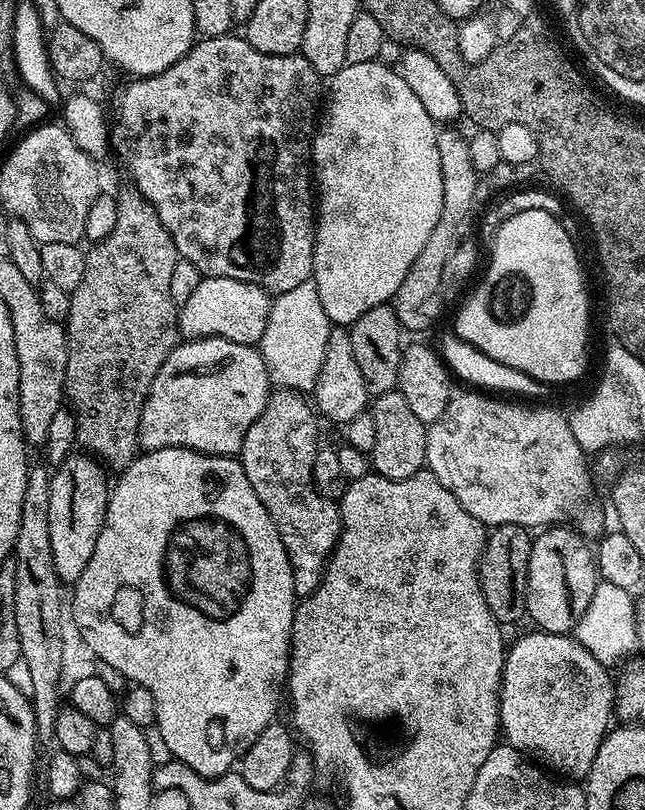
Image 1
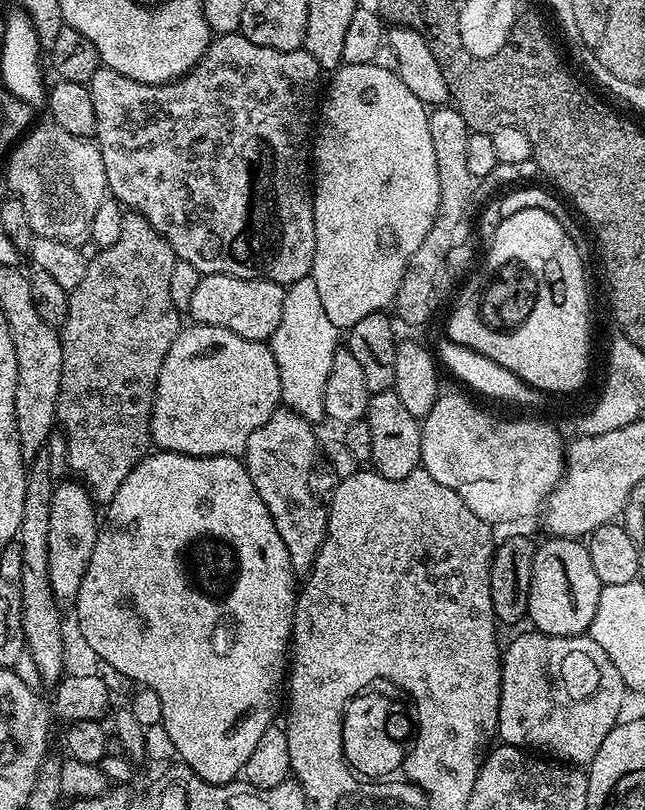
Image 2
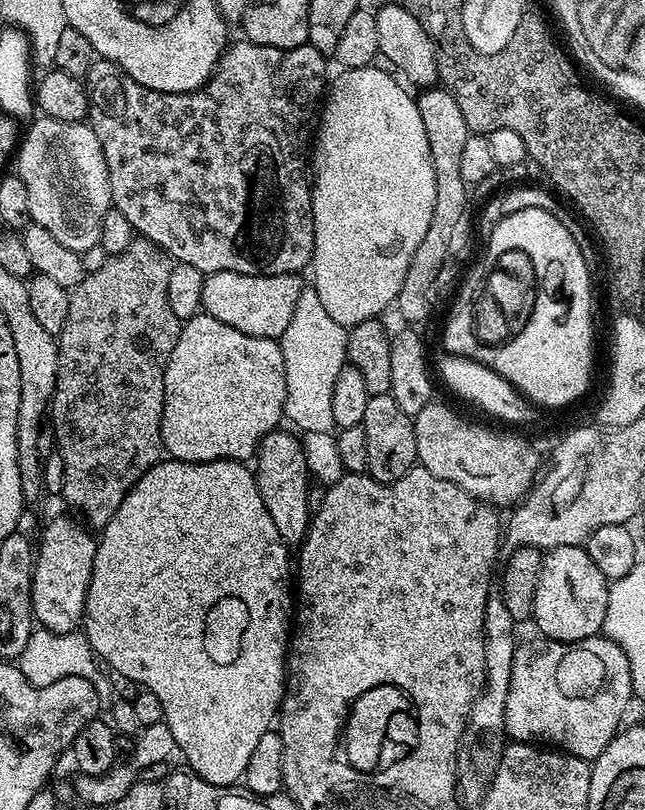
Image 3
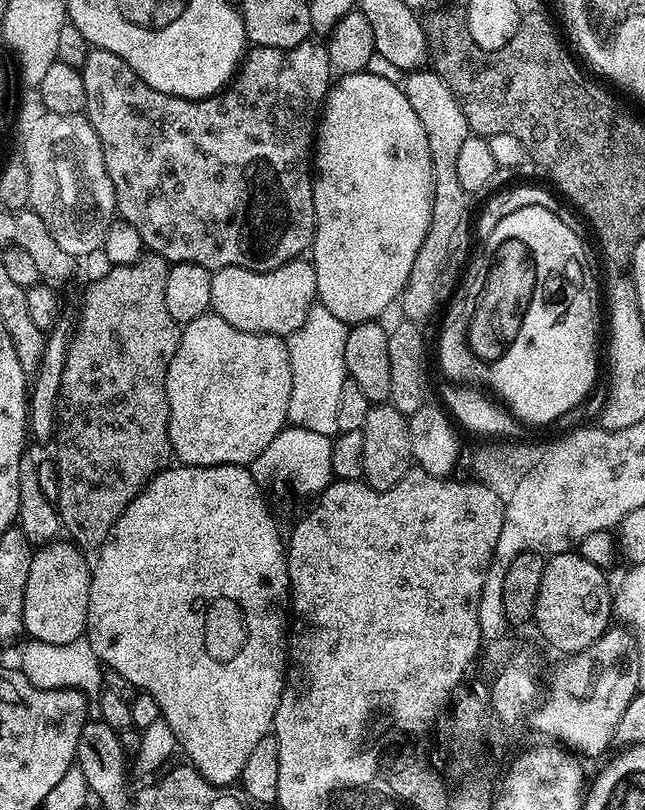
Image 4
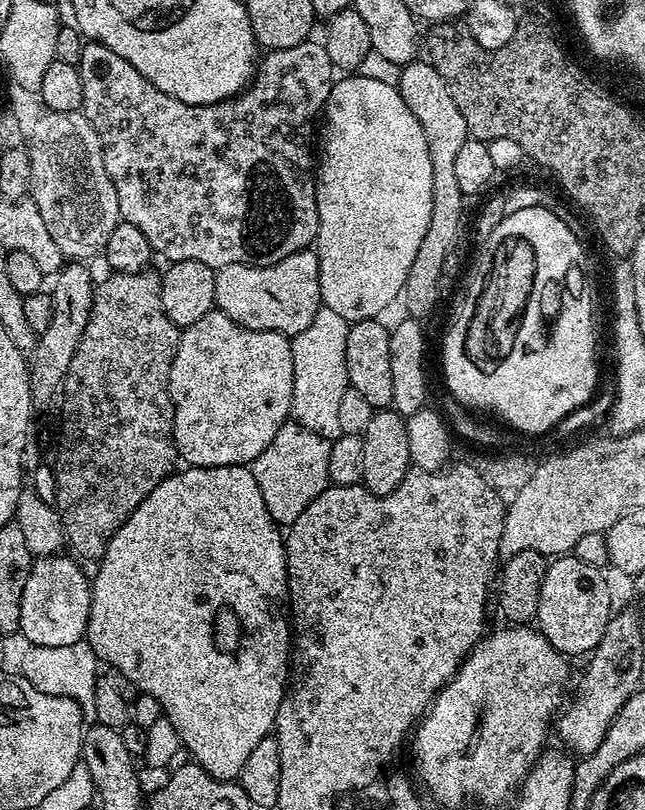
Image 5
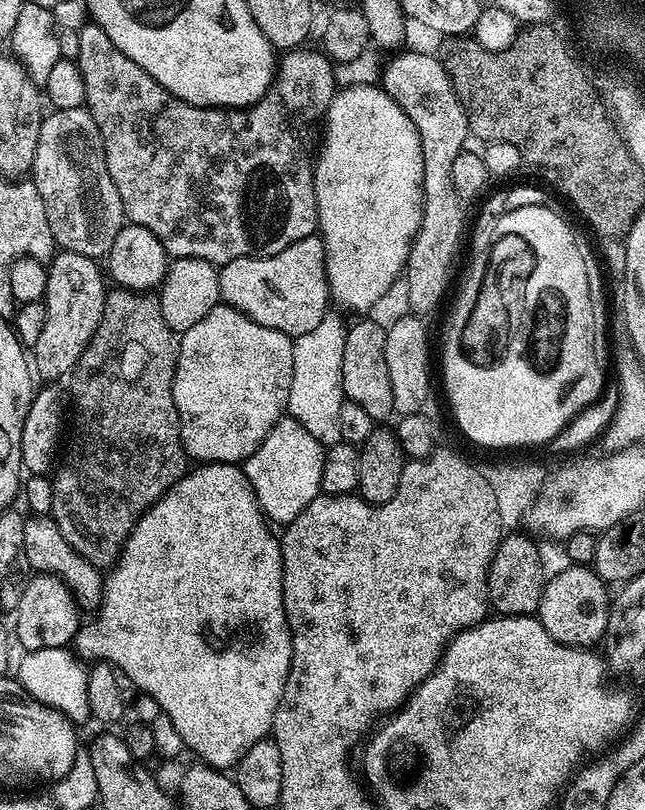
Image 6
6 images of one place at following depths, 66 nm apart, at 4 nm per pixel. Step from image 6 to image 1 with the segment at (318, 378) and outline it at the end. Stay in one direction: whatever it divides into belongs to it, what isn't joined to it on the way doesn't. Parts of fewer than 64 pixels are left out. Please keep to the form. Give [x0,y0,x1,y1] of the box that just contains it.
[258,279,331,391]

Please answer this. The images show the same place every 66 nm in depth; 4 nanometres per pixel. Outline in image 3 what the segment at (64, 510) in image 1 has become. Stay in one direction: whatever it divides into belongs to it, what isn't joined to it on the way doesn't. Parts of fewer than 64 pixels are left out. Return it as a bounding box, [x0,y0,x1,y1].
[32,516,97,634]

